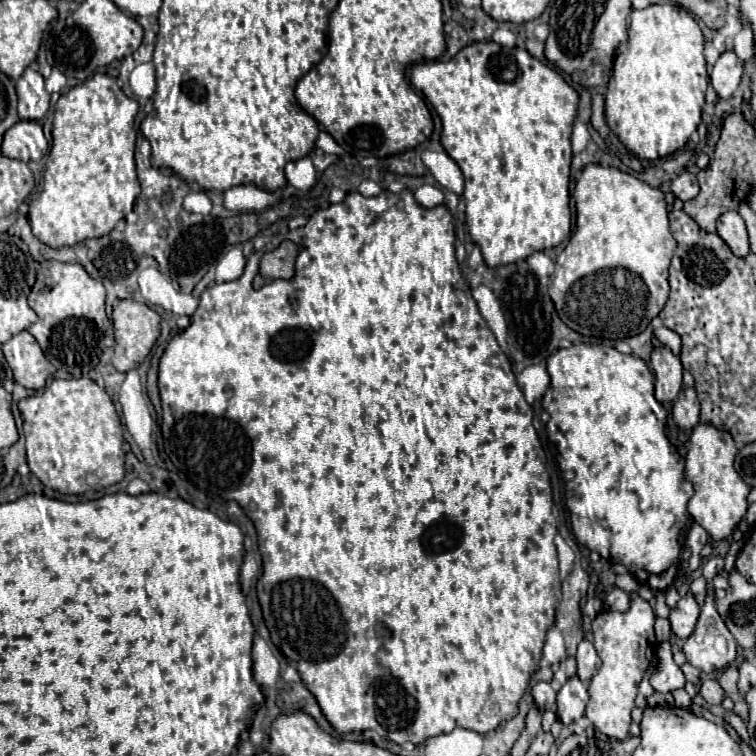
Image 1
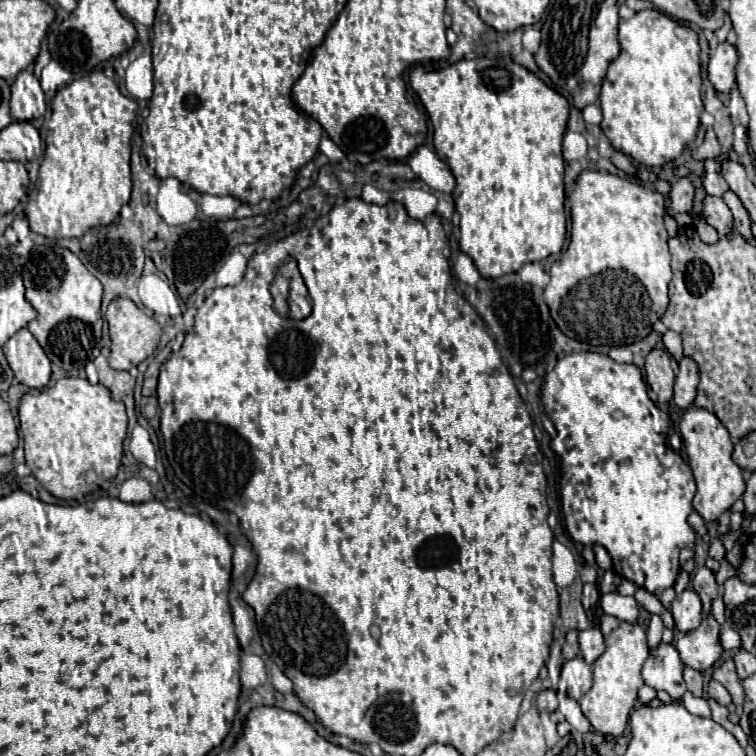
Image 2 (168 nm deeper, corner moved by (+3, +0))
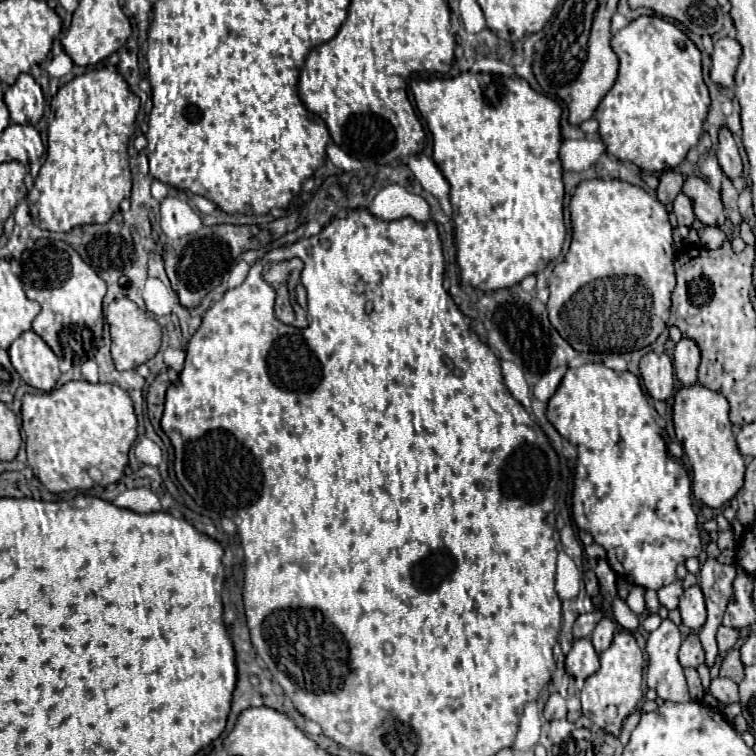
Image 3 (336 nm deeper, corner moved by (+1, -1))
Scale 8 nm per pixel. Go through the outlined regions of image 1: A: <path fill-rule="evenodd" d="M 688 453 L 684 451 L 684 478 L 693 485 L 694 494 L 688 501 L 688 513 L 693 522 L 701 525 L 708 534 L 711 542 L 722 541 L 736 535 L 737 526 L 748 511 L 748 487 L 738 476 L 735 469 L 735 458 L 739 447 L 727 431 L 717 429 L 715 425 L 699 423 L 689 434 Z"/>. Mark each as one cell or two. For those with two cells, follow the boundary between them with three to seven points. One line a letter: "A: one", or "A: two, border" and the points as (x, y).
A: one

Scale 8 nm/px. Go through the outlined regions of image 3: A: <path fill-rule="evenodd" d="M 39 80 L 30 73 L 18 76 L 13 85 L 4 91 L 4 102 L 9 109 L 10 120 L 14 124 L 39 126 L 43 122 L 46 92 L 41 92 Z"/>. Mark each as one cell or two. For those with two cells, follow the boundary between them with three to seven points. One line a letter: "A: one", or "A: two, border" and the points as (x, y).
A: one

